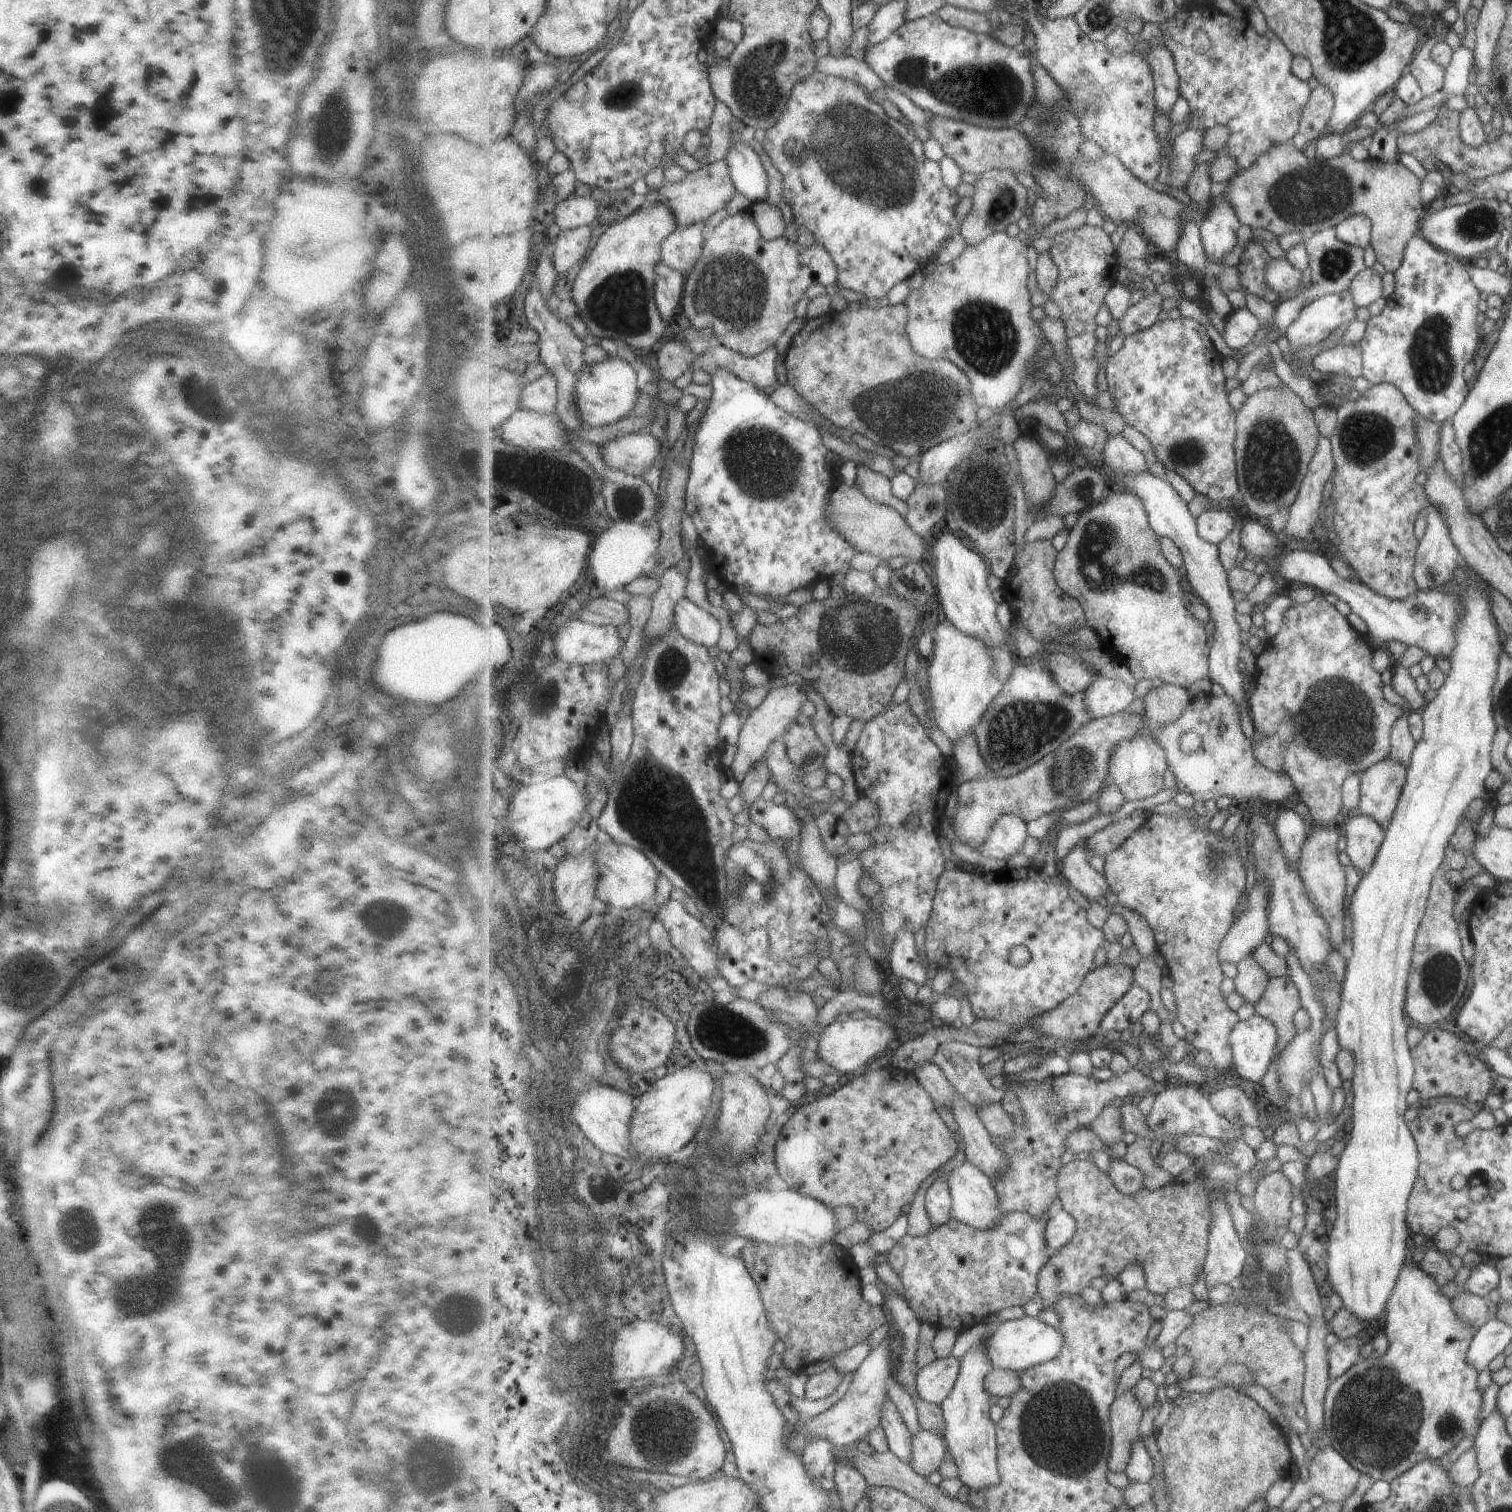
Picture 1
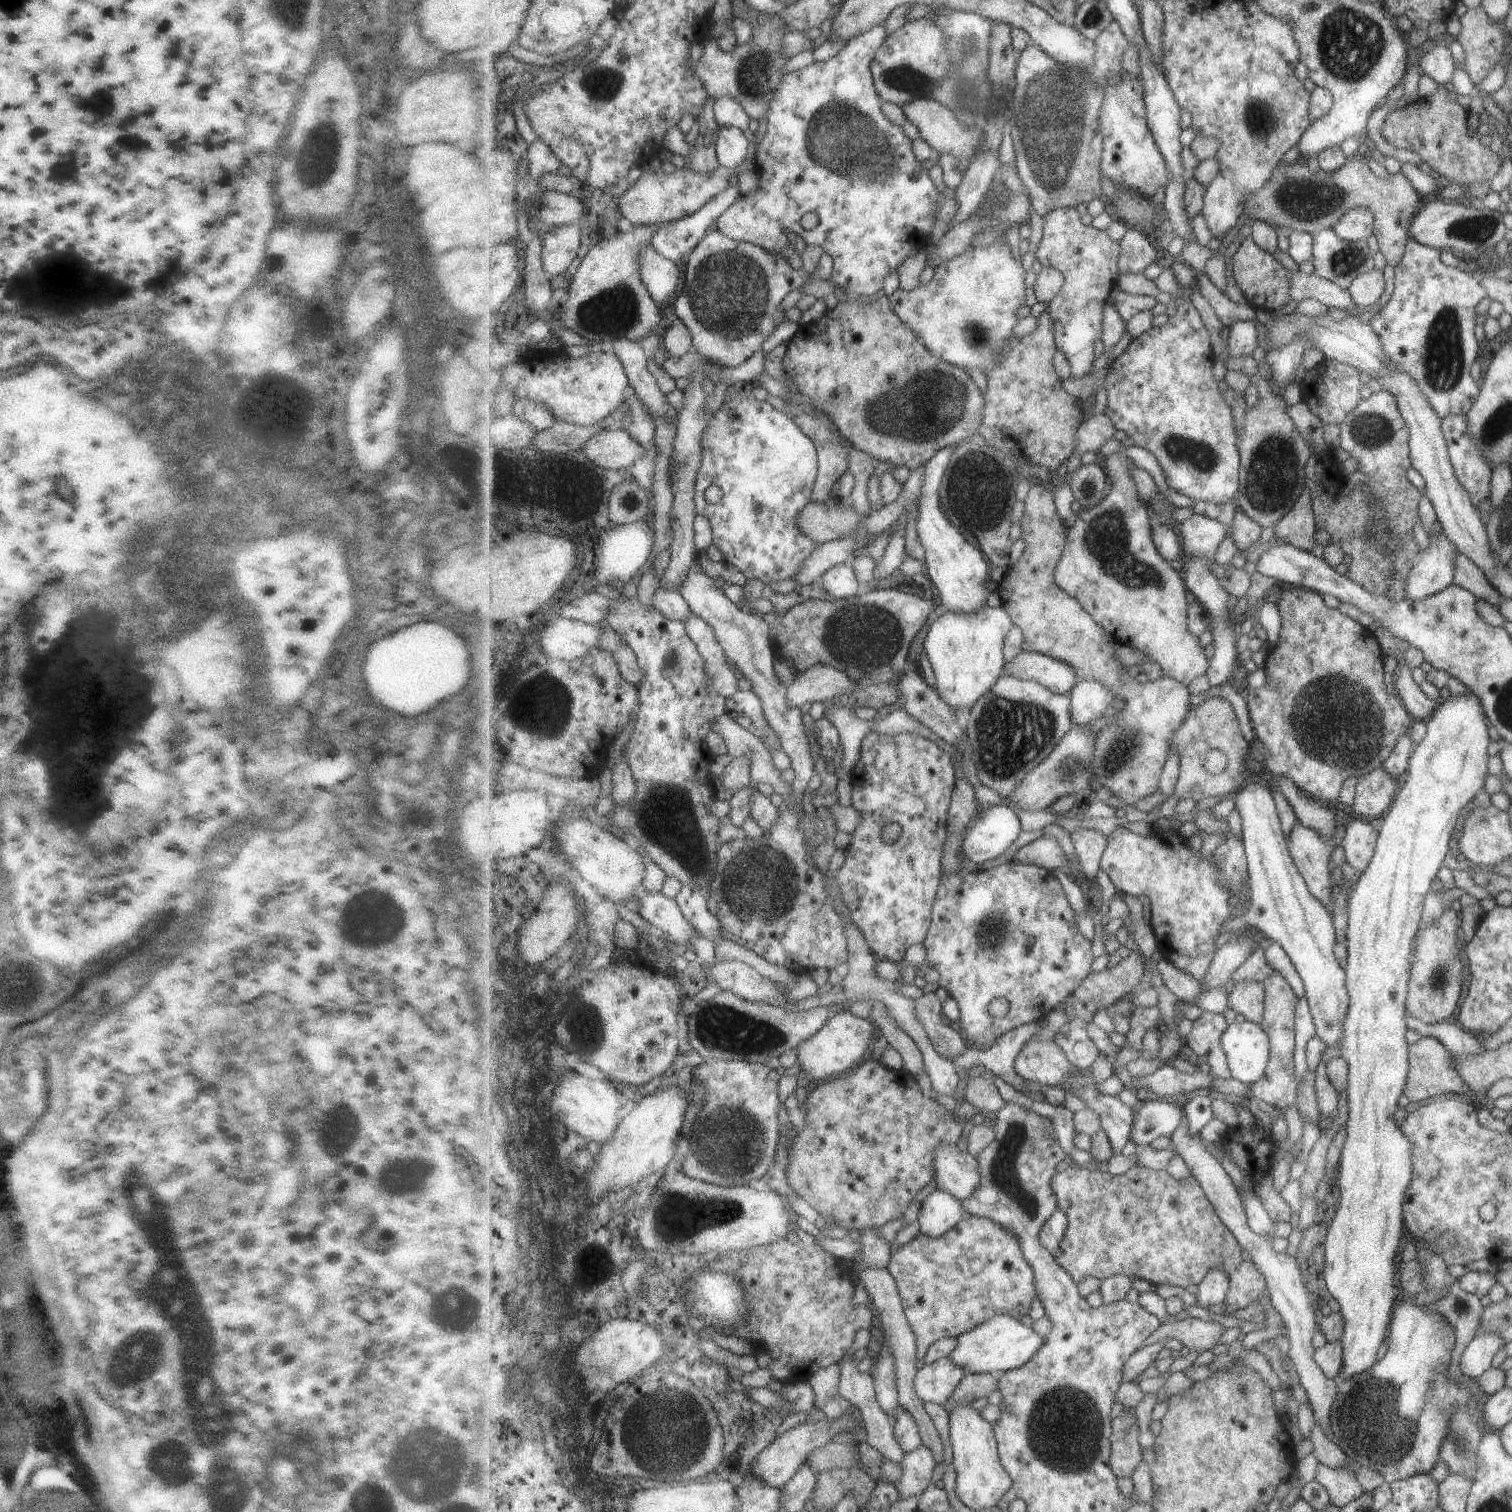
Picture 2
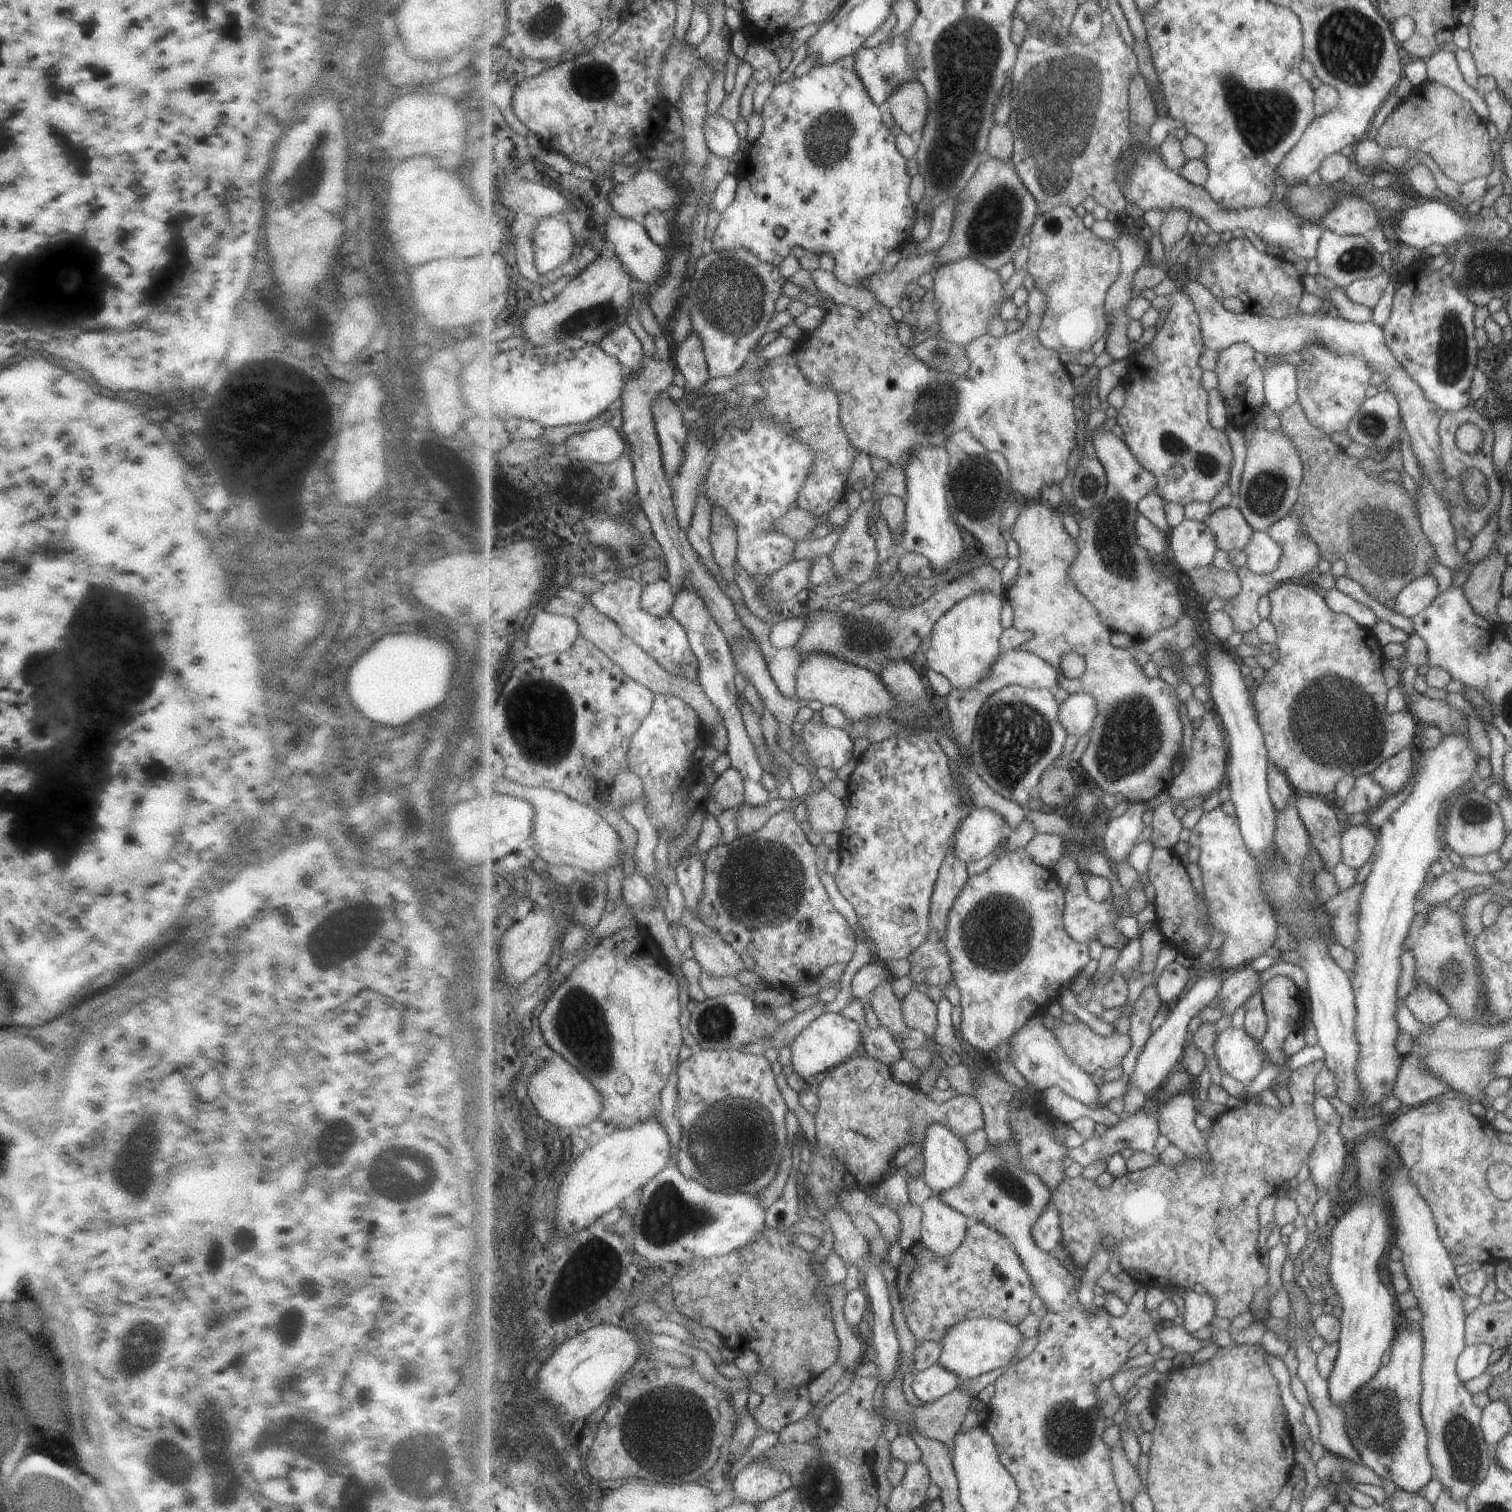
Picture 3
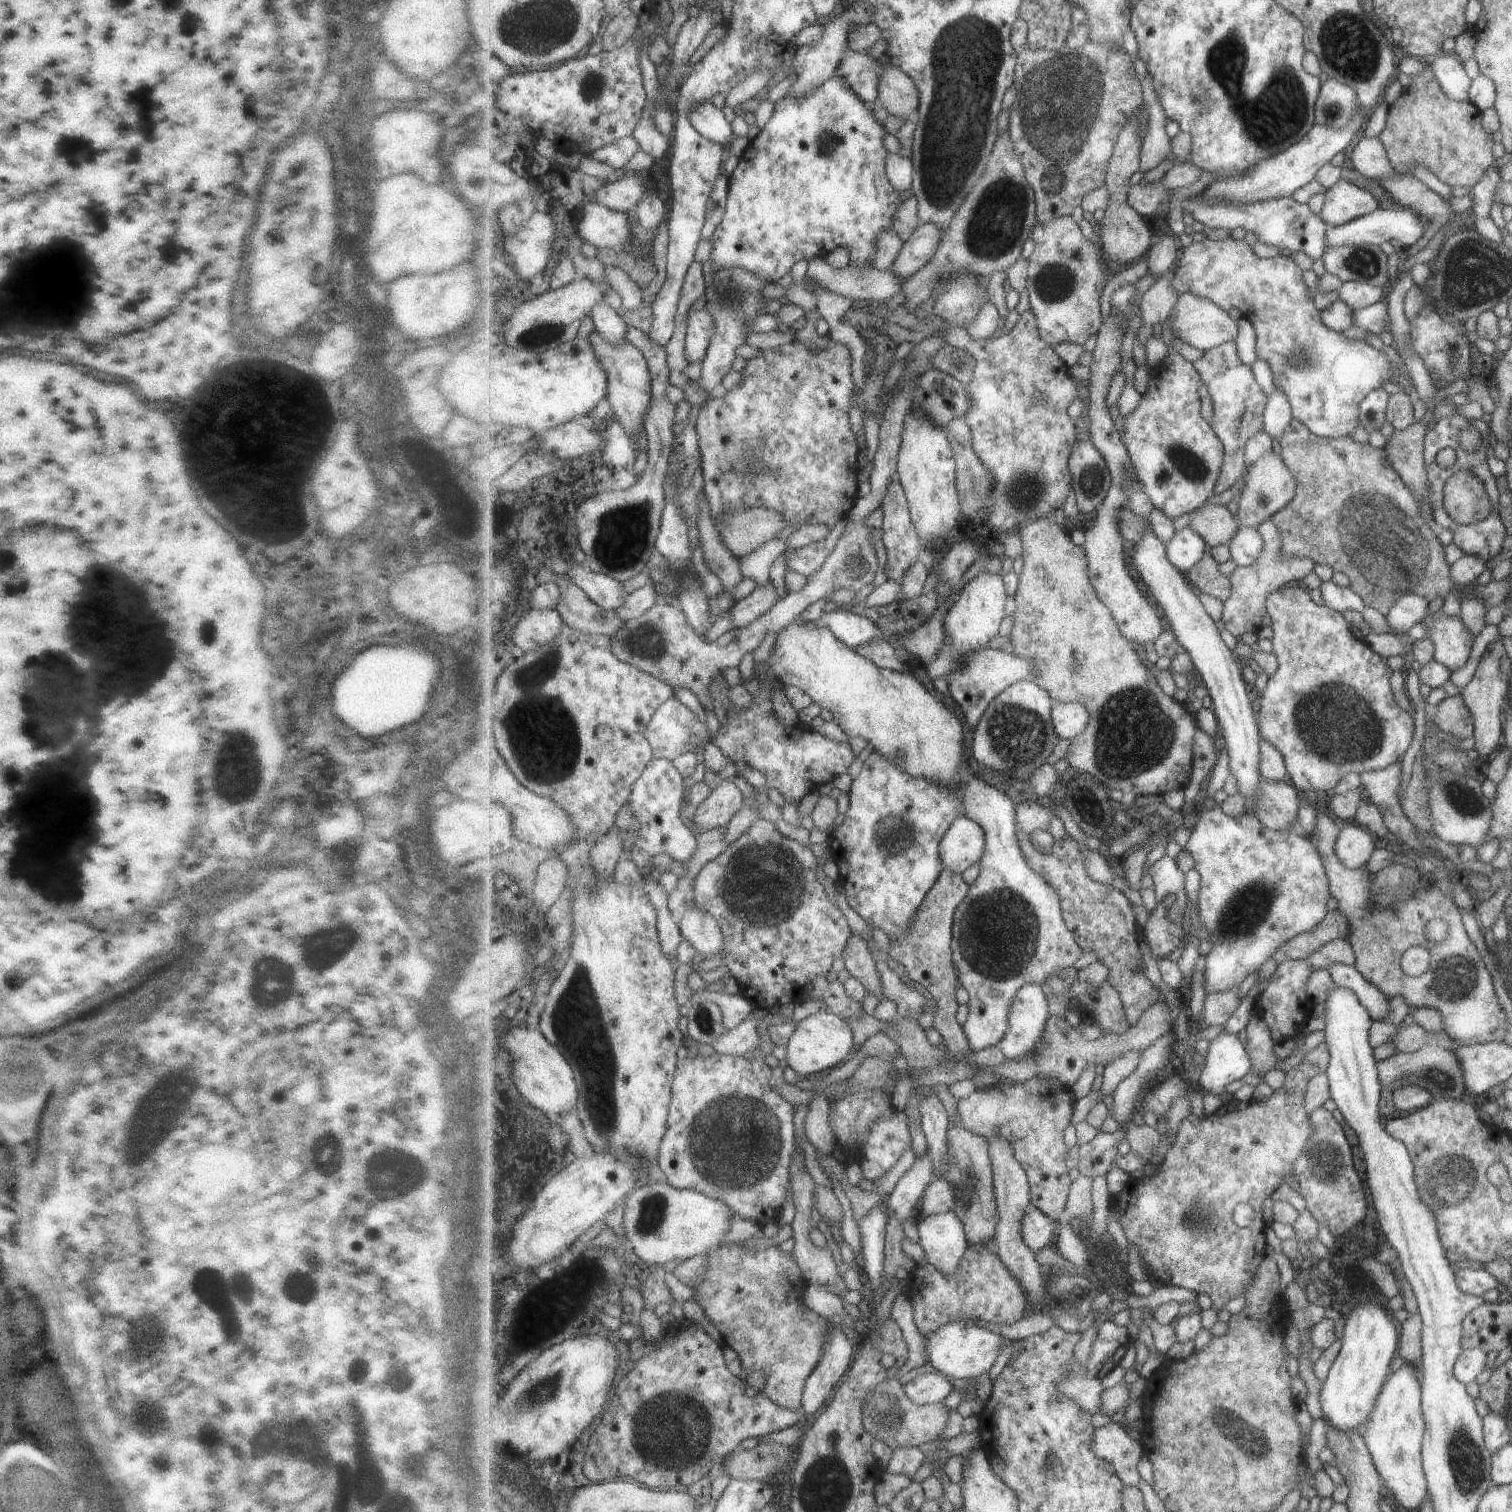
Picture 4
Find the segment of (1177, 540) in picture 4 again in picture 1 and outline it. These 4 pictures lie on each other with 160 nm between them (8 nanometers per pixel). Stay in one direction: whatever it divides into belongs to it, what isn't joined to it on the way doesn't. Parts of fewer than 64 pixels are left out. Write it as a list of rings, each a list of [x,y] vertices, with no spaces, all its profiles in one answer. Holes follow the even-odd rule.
[[[1209,509],[1196,516],[1198,535],[1210,543],[1225,540],[1236,525],[1236,520],[1226,509]]]

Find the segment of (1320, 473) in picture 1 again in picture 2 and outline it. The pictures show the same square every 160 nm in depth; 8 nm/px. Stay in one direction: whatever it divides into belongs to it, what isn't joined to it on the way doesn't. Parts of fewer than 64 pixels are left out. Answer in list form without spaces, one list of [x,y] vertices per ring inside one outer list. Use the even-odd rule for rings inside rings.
[[[1305,486],[1292,510],[1274,526],[1276,538],[1301,550],[1311,552],[1315,548],[1316,512],[1312,501],[1312,490]]]

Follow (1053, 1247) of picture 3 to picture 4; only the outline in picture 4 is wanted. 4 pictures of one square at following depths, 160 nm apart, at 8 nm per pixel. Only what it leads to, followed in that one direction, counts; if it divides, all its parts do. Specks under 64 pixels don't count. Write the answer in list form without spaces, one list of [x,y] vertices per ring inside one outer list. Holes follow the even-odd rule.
[[[1031,1207],[1022,1221],[1022,1237],[1031,1250],[1038,1252],[1055,1242],[1057,1236],[1055,1219],[1047,1216],[1042,1210]]]

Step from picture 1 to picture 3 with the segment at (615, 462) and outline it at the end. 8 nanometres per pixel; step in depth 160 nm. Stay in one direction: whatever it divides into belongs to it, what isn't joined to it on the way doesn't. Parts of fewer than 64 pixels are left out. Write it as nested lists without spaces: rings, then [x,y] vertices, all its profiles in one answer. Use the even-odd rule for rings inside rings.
[[[609,424],[600,429],[575,433],[561,446],[573,460],[608,463],[623,454],[627,442],[619,427],[616,424]]]

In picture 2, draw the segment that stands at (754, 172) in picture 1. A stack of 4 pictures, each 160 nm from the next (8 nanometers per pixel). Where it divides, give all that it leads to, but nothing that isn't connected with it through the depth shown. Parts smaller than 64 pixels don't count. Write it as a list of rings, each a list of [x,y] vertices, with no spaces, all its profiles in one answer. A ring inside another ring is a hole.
[[[720,126],[717,130],[716,155],[723,167],[740,171],[752,166],[752,143],[743,131],[736,126]]]

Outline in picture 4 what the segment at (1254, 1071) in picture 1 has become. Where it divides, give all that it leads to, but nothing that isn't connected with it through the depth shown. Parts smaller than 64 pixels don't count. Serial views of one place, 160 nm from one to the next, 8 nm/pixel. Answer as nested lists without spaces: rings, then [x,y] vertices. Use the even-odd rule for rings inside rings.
[[[1222,1032],[1210,1042],[1197,1085],[1204,1093],[1224,1094],[1227,1084],[1251,1075],[1252,1070],[1252,1058],[1238,1034]]]

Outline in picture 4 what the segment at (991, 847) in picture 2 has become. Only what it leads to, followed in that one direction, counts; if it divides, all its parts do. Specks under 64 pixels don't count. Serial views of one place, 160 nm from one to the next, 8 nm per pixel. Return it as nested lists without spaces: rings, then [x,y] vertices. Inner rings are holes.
[[[963,814],[941,840],[941,861],[945,869],[962,874],[973,864],[980,863],[986,846],[983,826]]]

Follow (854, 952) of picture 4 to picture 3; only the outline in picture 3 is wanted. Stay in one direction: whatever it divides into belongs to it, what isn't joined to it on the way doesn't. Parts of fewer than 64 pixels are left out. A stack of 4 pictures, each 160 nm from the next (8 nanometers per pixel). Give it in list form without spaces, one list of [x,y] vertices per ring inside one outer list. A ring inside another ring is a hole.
[[[885,979],[876,989],[873,989],[868,1000],[881,1024],[890,1030],[899,1042],[908,1026],[904,1021],[902,1000],[899,1000],[895,994],[890,980]]]

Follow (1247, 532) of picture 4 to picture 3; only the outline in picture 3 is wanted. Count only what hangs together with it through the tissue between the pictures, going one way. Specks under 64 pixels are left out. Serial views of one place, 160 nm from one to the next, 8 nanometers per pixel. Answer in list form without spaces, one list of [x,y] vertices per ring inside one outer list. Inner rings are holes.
[[[1255,531],[1243,552],[1247,555],[1245,567],[1258,575],[1274,571],[1283,559],[1281,545],[1267,531]]]

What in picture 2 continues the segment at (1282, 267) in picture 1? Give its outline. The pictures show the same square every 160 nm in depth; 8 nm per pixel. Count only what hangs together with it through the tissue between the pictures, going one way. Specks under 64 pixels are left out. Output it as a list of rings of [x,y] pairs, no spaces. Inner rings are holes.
[[[1297,271],[1291,277],[1291,296],[1294,303],[1305,298],[1313,298],[1326,305],[1328,308],[1338,308],[1352,312],[1356,302],[1348,290],[1343,290],[1333,281],[1311,274]]]

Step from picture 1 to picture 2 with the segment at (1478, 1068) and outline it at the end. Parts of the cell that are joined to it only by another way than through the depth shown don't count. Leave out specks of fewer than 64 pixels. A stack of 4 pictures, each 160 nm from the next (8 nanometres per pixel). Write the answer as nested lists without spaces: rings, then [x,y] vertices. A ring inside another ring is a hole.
[[[1419,1037],[1410,1046],[1410,1063],[1408,1072],[1408,1082],[1404,1088],[1407,1100],[1411,1102],[1421,1102],[1439,1096],[1456,1096],[1474,1101],[1474,1095],[1469,1087],[1456,1076],[1456,1072],[1448,1066],[1449,1054],[1437,1040],[1431,1037]]]

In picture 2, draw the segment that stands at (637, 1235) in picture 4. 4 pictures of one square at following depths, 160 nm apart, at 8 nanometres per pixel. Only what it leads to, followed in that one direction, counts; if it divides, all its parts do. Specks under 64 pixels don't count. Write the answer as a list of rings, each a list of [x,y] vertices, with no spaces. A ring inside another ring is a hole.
[[[680,1142],[678,1150],[668,1167],[653,1180],[653,1200],[642,1214],[637,1229],[638,1240],[641,1240],[643,1248],[674,1255],[704,1254],[709,1257],[760,1247],[781,1240],[788,1232],[797,1230],[790,1216],[791,1199],[771,1190],[759,1191],[748,1185],[725,1188],[695,1180],[682,1171],[684,1150]]]

